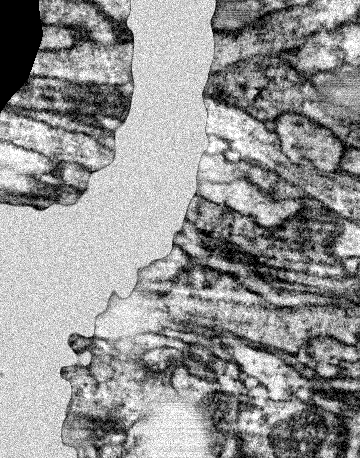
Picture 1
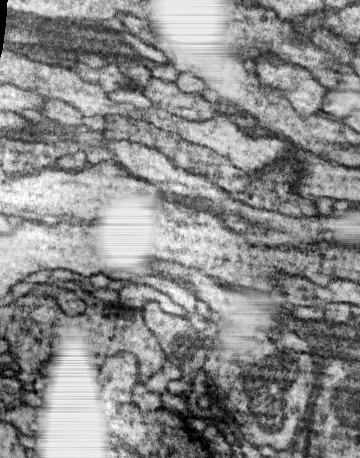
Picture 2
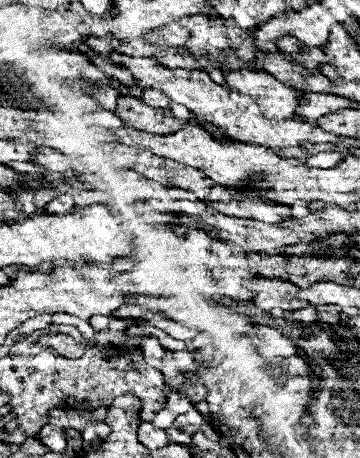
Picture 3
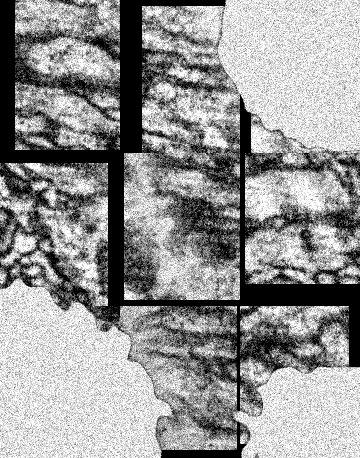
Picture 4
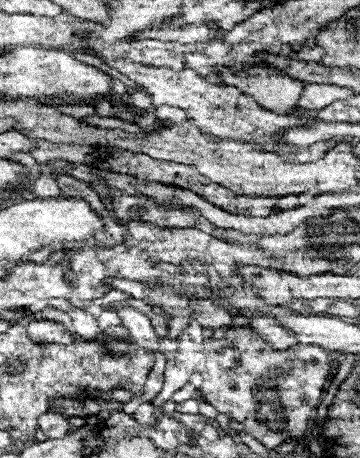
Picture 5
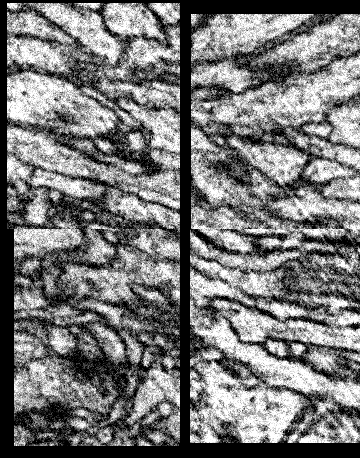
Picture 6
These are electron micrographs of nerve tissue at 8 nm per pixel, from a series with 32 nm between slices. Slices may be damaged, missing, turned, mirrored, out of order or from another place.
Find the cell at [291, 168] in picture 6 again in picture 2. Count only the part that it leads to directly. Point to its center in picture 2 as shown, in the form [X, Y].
[303, 90]

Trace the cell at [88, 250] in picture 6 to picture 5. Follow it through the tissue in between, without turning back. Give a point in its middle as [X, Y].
[115, 232]

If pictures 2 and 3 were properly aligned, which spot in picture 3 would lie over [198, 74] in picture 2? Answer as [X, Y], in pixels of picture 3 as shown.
[165, 89]

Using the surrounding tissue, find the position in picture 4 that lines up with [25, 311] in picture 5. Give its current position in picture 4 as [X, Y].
[260, 276]

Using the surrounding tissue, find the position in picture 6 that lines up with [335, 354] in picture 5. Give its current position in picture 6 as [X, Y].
[301, 401]

